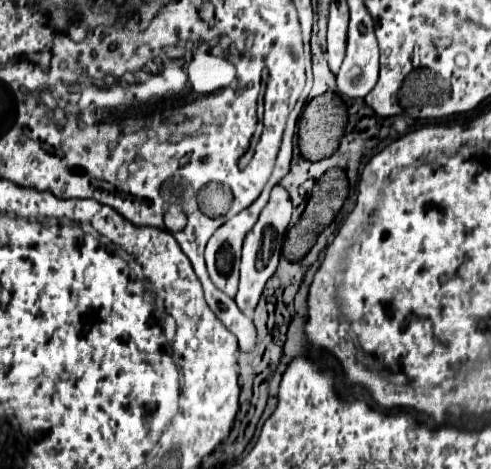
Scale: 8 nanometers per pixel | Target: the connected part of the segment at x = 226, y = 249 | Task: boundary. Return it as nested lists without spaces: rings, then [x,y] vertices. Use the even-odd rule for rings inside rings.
[[[282,147],[282,151],[278,153],[278,159],[276,159],[276,169],[274,169],[270,181],[266,183],[264,191],[260,193],[260,197],[258,197],[250,207],[246,207],[244,211],[240,211],[240,213],[234,215],[232,219],[228,219],[222,227],[218,227],[216,233],[210,237],[210,241],[208,241],[208,245],[206,245],[204,257],[206,257],[206,267],[208,267],[208,273],[210,273],[210,279],[212,279],[212,283],[214,283],[220,291],[224,291],[224,293],[230,295],[230,297],[234,297],[236,291],[238,291],[238,267],[240,267],[240,247],[242,247],[242,239],[244,239],[244,235],[254,227],[254,223],[256,223],[260,211],[266,207],[272,187],[290,171],[290,159],[292,159],[292,147]]]

